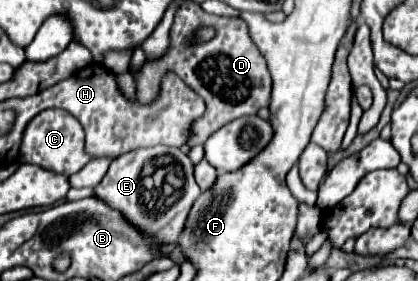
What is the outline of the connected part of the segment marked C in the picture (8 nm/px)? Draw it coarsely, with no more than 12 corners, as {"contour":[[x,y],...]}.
{"contour":[[50,108],[24,130],[22,162],[70,176],[86,166],[82,124]]}

